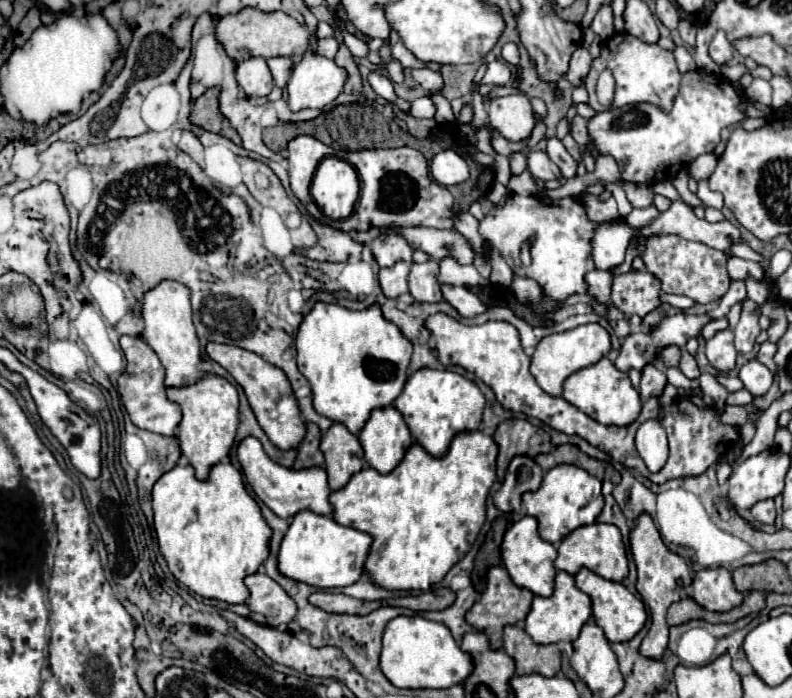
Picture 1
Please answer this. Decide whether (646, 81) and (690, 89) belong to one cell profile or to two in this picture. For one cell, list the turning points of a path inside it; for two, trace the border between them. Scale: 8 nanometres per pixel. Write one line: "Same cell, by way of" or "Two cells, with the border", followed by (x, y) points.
Two cells, with the border (611, 107), (620, 108), (626, 105), (649, 103), (657, 106), (664, 113), (669, 113), (674, 106), (682, 75)

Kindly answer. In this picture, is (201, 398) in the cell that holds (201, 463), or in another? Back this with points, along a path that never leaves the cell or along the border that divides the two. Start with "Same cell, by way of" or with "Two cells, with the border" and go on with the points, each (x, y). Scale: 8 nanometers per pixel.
Same cell, by way of (198, 447)

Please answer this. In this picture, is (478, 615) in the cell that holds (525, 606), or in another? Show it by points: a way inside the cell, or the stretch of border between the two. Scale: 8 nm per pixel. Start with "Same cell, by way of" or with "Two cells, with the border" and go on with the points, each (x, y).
Same cell, by way of (501, 619)

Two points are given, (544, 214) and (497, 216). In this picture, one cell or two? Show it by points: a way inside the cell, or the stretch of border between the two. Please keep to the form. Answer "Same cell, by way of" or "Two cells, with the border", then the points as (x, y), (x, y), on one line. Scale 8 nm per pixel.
Same cell, by way of (521, 218)

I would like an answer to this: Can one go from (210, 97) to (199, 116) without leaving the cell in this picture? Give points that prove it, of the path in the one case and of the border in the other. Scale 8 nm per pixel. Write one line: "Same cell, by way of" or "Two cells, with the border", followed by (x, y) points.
Same cell, by way of (209, 108)

